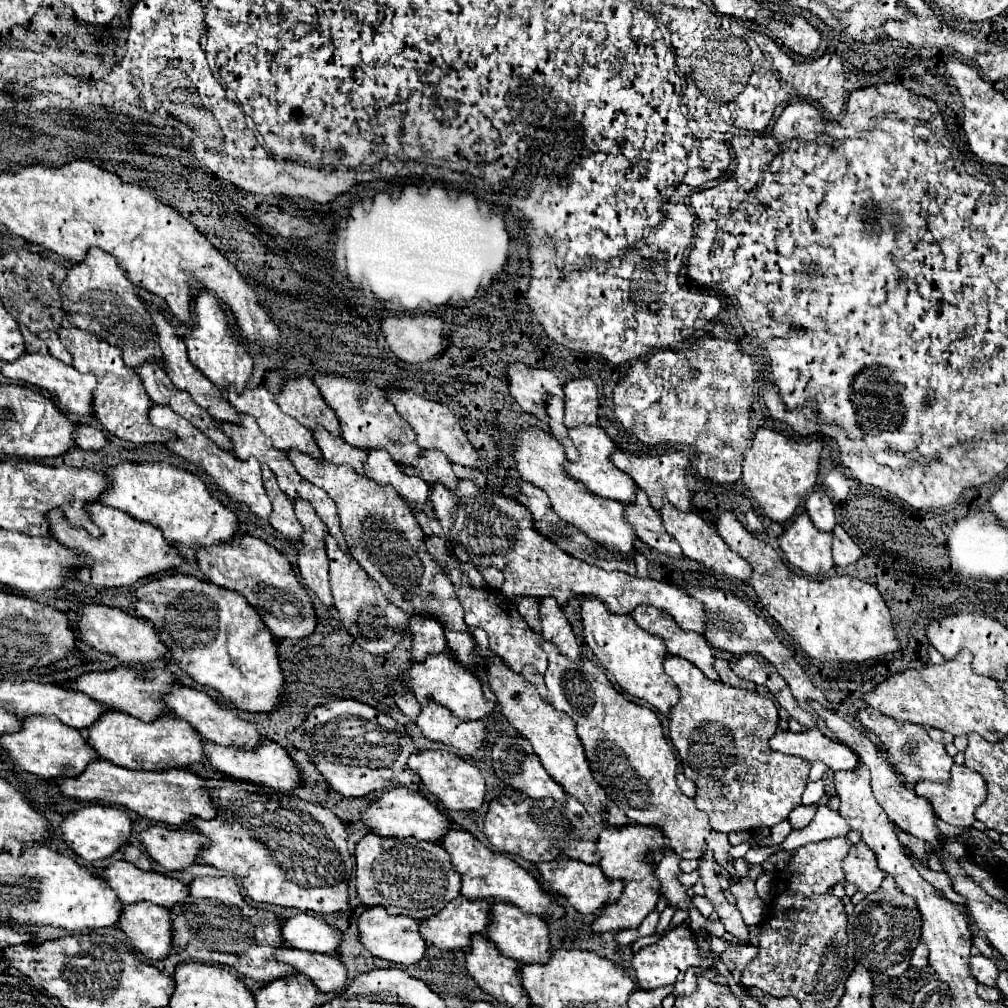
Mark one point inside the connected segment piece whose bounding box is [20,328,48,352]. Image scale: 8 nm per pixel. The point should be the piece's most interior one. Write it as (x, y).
(32, 343)

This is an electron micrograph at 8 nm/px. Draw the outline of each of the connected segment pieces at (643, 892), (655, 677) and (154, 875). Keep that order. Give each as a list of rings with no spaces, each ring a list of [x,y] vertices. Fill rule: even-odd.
[[[640,824],[608,826],[600,832],[600,840],[596,846],[598,846],[598,852],[602,854],[602,860],[600,860],[602,872],[608,878],[624,880],[626,886],[618,902],[602,908],[602,912],[592,924],[594,930],[596,932],[608,932],[608,930],[618,932],[618,930],[640,926],[640,922],[656,908],[656,902],[660,898],[660,886],[656,882],[652,862],[648,862],[648,854],[656,854],[656,858],[660,858],[662,850],[666,848],[664,834],[660,834],[656,826],[640,826]]]
[[[596,596],[582,598],[580,618],[584,626],[586,644],[602,662],[602,666],[612,674],[618,686],[630,696],[646,700],[650,706],[658,708],[658,712],[668,714],[670,706],[678,702],[678,690],[676,684],[662,670],[662,662],[666,656],[666,646],[662,638],[656,638],[654,634],[642,630],[630,616],[608,612]]]
[[[118,860],[108,866],[102,878],[116,890],[124,904],[152,902],[164,908],[172,908],[184,902],[188,896],[188,886],[180,880],[158,872],[144,872],[126,860]]]

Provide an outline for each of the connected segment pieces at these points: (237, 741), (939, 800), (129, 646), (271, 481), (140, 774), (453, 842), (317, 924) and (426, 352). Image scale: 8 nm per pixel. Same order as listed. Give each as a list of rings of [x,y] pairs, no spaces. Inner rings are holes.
[[[174,686],[172,692],[164,700],[172,708],[174,716],[190,722],[198,730],[198,734],[202,738],[206,738],[208,742],[230,746],[230,748],[244,748],[244,750],[252,750],[252,748],[260,746],[260,742],[264,742],[264,738],[256,730],[256,726],[252,726],[248,720],[244,720],[236,712],[232,712],[232,708],[228,704],[222,706],[220,702],[210,698],[206,692],[186,688],[186,686]]]
[[[952,766],[952,776],[948,782],[918,782],[914,786],[916,794],[918,796],[924,796],[932,802],[934,806],[934,812],[940,820],[952,824],[952,826],[962,826],[962,828],[968,828],[972,826],[972,822],[976,820],[974,818],[974,810],[980,806],[980,802],[986,800],[986,782],[980,774],[976,774],[974,770],[968,770],[966,766]]]
[[[100,604],[82,606],[78,612],[78,634],[90,648],[112,654],[124,664],[154,662],[158,658],[164,658],[164,654],[168,652],[168,646],[160,640],[152,622],[130,616],[130,614],[126,614],[118,608],[110,608],[110,606],[100,606]]]
[[[264,464],[260,468],[262,468],[262,480],[264,480],[266,494],[268,494],[270,502],[272,502],[272,518],[270,518],[270,524],[278,532],[282,532],[286,538],[300,540],[302,526],[296,520],[296,514],[294,514],[294,508],[292,508],[290,498],[278,488],[278,482],[276,482],[272,470],[268,470],[268,466],[264,466]]]
[[[94,760],[78,778],[62,778],[58,782],[60,790],[74,800],[100,800],[104,804],[116,804],[136,812],[138,816],[162,822],[170,826],[182,826],[194,816],[214,818],[216,808],[208,794],[208,786],[200,776],[184,768],[170,768],[162,772],[144,772],[144,770],[126,770],[114,766],[108,760]]]
[[[450,830],[444,840],[442,848],[452,856],[454,870],[462,876],[462,896],[468,900],[494,900],[518,906],[522,912],[536,914],[536,916],[550,916],[562,918],[564,906],[558,904],[542,886],[540,882],[530,876],[522,866],[518,866],[508,854],[492,852],[480,840],[476,840],[466,830]]]
[[[296,914],[286,920],[282,934],[292,948],[322,954],[334,954],[342,942],[342,932],[336,926],[310,914]]]
[[[392,316],[382,322],[382,334],[390,350],[404,362],[426,362],[438,356],[444,348],[442,328],[444,322],[438,316]]]

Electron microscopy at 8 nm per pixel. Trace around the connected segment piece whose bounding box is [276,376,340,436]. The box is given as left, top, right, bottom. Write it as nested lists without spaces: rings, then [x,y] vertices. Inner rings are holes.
[[[308,376],[290,378],[280,386],[280,394],[276,398],[280,410],[306,428],[324,426],[334,436],[340,436],[340,424],[336,422],[336,414],[326,406],[318,388]]]

